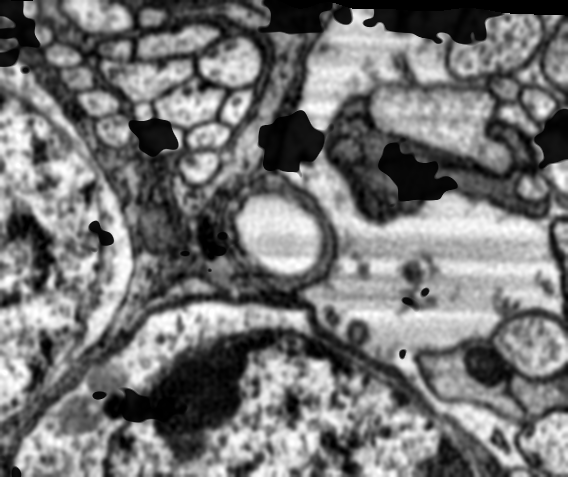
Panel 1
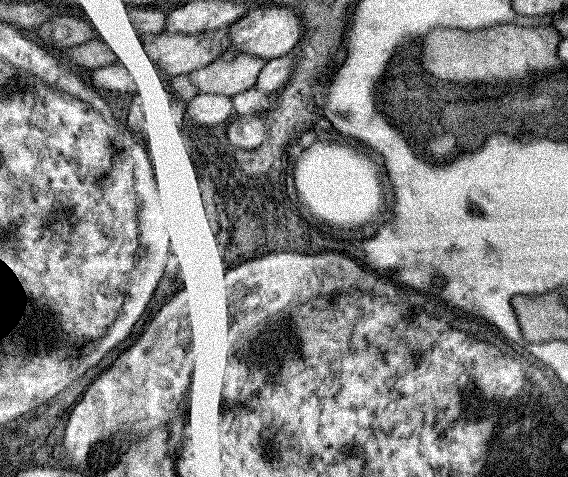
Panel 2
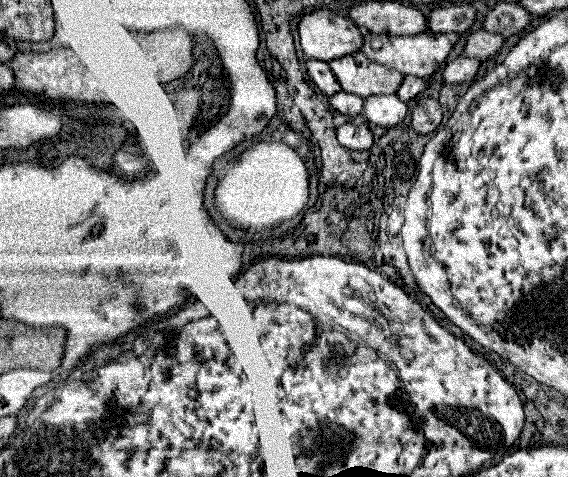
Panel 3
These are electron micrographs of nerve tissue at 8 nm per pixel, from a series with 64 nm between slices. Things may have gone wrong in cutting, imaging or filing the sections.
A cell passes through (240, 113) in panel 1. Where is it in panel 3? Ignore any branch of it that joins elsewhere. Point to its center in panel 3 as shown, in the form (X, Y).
(320, 73)

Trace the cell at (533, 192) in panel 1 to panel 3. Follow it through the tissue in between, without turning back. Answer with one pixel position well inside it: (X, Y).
(19, 126)

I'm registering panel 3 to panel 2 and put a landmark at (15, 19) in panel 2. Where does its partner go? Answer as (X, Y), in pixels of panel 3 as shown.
(548, 4)

